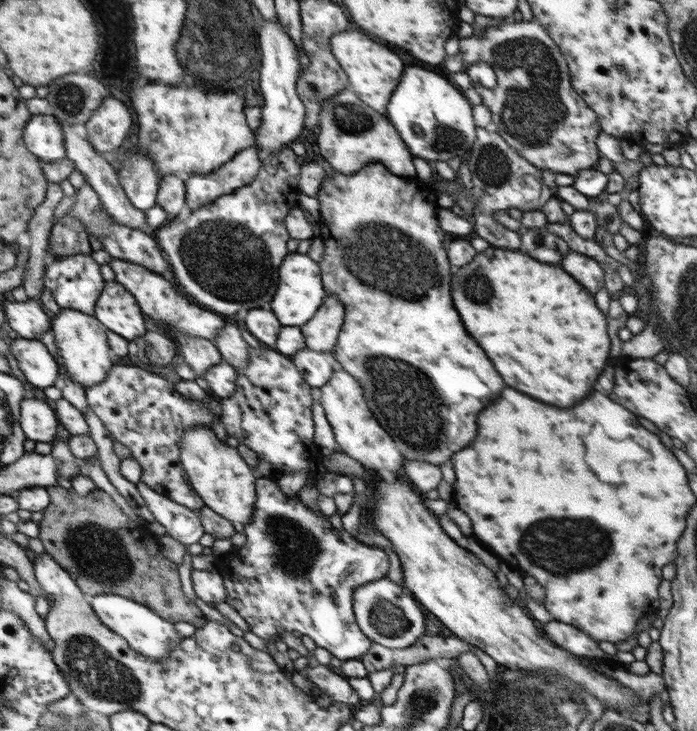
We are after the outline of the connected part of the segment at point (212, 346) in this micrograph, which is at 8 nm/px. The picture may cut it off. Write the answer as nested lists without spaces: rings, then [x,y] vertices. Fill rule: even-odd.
[[[176,330],[176,333],[175,331],[172,333],[172,337],[180,345],[184,361],[197,376],[205,378],[205,373],[209,371],[209,367],[224,360],[215,342],[203,337],[190,336],[182,330]]]

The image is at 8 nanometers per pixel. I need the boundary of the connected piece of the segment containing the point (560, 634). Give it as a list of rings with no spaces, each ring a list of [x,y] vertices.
[[[547,622],[545,624],[545,637],[557,640],[557,646],[573,652],[575,656],[589,656],[589,658],[601,658],[601,662],[609,660],[607,654],[599,648],[598,642],[593,642],[581,629],[573,628],[562,622]]]

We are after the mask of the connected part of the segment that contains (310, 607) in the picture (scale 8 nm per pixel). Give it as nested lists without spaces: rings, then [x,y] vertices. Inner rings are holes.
[[[261,477],[256,479],[256,483],[257,502],[255,504],[255,518],[253,518],[252,524],[241,527],[243,533],[247,536],[247,545],[239,548],[233,547],[229,552],[229,556],[225,558],[225,564],[228,565],[228,570],[221,571],[228,591],[226,603],[233,606],[239,614],[247,620],[247,623],[249,623],[251,627],[251,632],[265,640],[265,642],[275,640],[277,633],[281,633],[281,631],[293,632],[293,630],[295,630],[295,632],[300,632],[303,636],[311,638],[316,646],[325,648],[329,654],[335,656],[335,658],[338,658],[340,661],[359,659],[360,656],[363,656],[363,654],[367,652],[371,642],[362,632],[360,626],[356,624],[356,618],[352,612],[352,604],[354,603],[352,600],[352,592],[355,592],[355,589],[365,582],[380,580],[386,577],[388,570],[386,551],[379,547],[366,546],[361,543],[361,540],[349,537],[348,534],[339,527],[333,528],[333,526],[328,524],[329,520],[326,516],[323,516],[321,512],[312,511],[304,506],[299,498],[297,498],[297,495],[287,496],[287,494],[281,490],[281,486],[275,481],[267,477]]]

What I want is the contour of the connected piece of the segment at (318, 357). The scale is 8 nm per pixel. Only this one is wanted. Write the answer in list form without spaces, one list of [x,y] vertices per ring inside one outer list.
[[[307,348],[298,350],[291,356],[293,364],[303,374],[304,380],[317,390],[323,386],[332,371],[336,369],[337,363],[332,352],[313,352]]]

